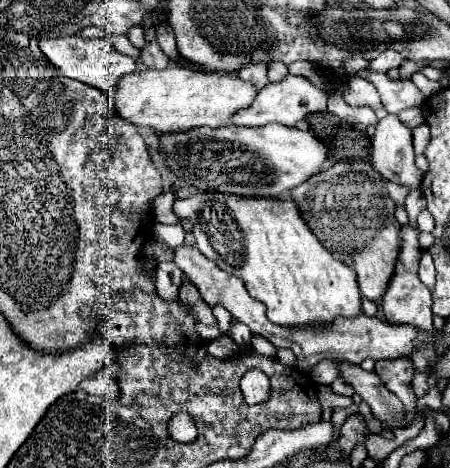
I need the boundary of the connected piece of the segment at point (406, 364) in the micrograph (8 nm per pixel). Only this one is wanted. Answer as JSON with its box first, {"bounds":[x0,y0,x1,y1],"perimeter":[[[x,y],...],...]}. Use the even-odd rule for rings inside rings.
{"bounds":[374,360,416,426],"perimeter":[[[380,360],[374,372],[382,378],[384,386],[404,402],[404,426],[416,420],[416,394],[412,392],[412,362],[410,360]]]}

